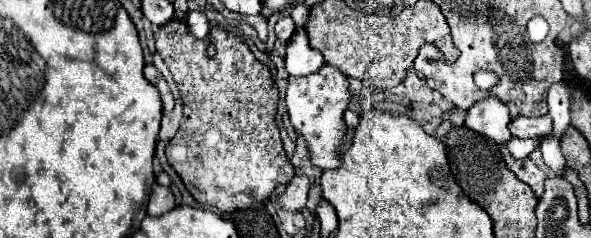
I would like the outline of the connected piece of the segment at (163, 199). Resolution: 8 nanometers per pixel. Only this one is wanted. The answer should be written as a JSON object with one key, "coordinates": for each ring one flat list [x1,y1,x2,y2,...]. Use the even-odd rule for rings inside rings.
{"coordinates":[[154,184,152,194,150,194,150,202,148,202,148,216,162,216,162,214,170,212,174,206,176,204,174,204,174,196,172,196,170,188]]}

